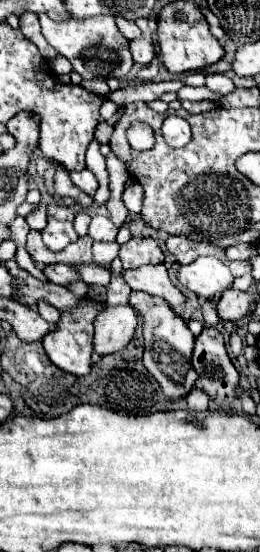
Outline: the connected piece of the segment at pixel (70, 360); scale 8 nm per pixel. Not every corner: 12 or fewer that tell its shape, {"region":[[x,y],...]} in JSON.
{"region":[[84,297],[42,339],[46,355],[76,377],[90,373],[94,317]]}

